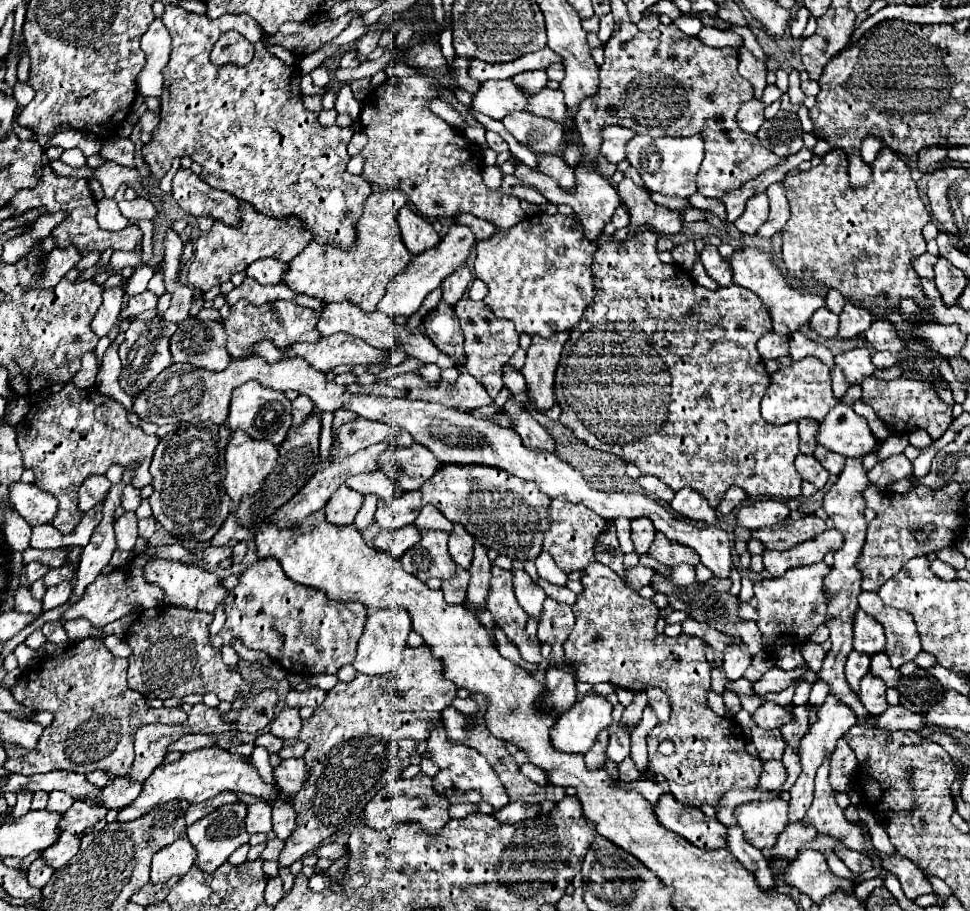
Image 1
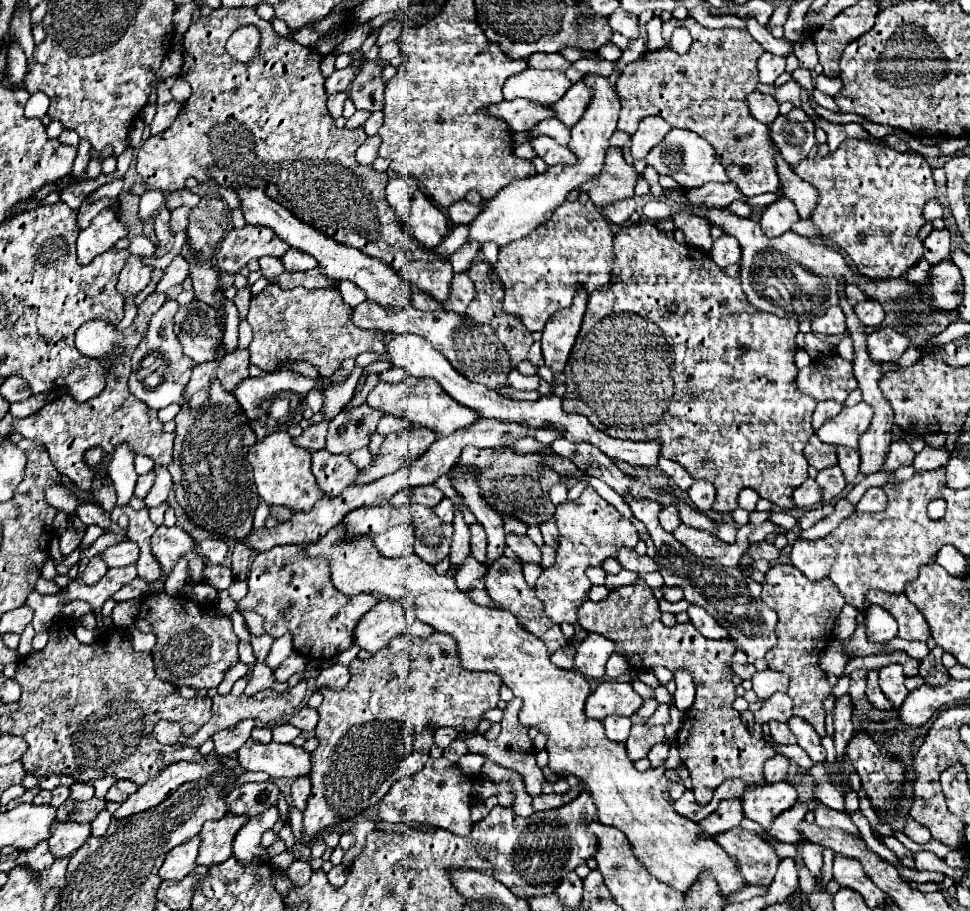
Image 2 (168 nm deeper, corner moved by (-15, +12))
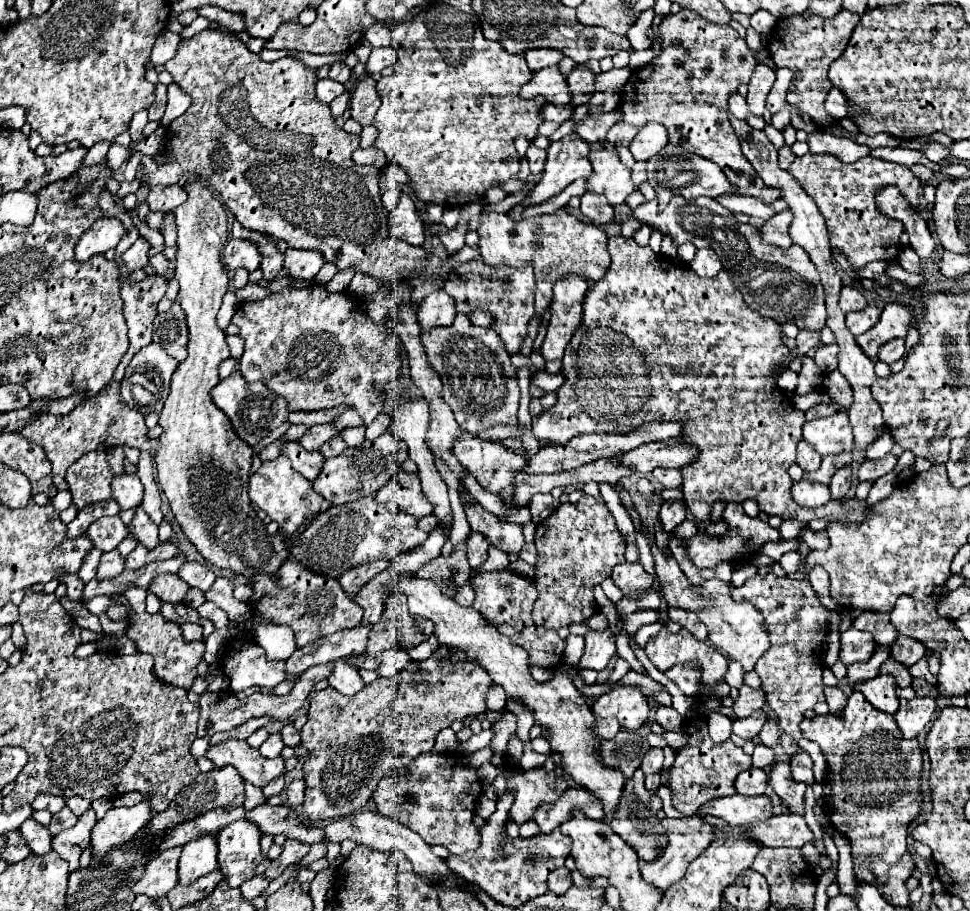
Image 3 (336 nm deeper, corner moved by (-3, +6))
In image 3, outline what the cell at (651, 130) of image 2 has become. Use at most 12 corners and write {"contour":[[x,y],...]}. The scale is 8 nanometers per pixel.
{"contour":[[648,123],[630,145],[636,161],[648,161],[668,143],[668,131]]}

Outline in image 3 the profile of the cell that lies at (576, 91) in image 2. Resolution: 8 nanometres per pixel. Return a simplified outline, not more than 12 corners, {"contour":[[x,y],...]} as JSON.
{"contour":[[586,65],[568,75],[572,107],[594,95],[596,75]]}

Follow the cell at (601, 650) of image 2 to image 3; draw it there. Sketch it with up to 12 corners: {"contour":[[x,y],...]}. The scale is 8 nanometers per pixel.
{"contour":[[588,631],[582,669],[606,669],[616,653],[614,633]]}

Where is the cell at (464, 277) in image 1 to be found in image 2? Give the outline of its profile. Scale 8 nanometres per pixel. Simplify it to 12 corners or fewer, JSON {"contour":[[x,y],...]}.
{"contour":[[466,273],[454,275],[446,311],[462,315],[474,297]]}

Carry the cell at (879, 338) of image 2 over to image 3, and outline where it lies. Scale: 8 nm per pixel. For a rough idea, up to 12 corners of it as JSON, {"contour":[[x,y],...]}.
{"contour":[[892,339],[880,349],[880,361],[894,363],[906,355],[904,339]]}

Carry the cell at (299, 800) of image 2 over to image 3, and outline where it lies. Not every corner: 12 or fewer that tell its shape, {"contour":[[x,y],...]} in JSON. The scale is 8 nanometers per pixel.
{"contour":[[304,781],[286,787],[286,801],[292,807],[304,803]]}

